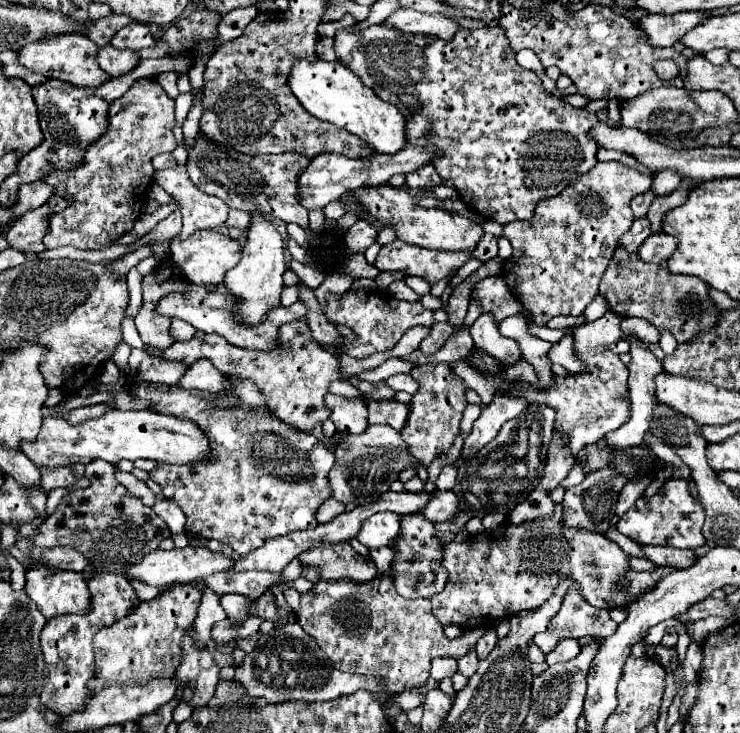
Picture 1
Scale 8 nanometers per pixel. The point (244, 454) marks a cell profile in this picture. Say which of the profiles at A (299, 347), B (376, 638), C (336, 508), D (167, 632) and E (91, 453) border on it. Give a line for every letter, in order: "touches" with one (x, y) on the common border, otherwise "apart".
A: touches (266, 402)
B: apart
C: touches (319, 507)
D: apart
E: touches (196, 425)

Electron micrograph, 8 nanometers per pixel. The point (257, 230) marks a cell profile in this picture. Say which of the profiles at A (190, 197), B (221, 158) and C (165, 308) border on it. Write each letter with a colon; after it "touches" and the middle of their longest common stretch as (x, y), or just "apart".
A: apart
B: touches (263, 212)
C: touches (238, 308)

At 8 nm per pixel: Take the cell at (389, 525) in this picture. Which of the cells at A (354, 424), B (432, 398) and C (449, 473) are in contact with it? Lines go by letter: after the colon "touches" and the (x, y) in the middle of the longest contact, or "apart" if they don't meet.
A: apart
B: apart
C: apart

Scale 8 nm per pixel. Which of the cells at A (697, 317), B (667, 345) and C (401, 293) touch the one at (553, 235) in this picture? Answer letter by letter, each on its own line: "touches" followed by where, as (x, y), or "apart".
A: touches (606, 270)
B: apart
C: apart

